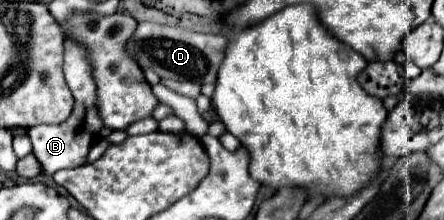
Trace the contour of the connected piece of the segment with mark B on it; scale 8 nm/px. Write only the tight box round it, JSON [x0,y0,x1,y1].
[29,38,103,176]

